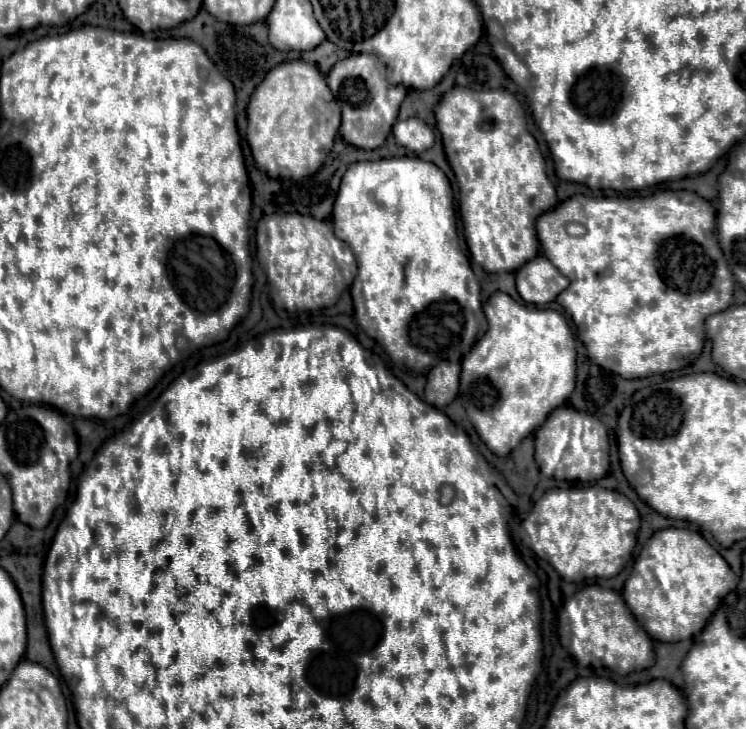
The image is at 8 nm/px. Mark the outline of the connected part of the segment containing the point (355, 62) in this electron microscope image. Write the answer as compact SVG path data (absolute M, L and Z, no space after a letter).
M365 53L337 61L327 75L327 83L343 111L343 123L341 123L343 139L359 149L381 147L391 131L391 125L397 119L399 105L407 89L403 85L395 87L389 85L385 65L375 55L365 55Z

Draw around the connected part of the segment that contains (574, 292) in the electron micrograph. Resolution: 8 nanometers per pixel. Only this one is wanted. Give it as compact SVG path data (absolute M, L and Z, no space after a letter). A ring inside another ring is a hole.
M693 191L603 199L573 195L537 219L537 235L543 255L569 279L569 287L559 293L557 303L571 315L589 359L625 379L669 373L689 365L703 349L705 317L727 309L729 265L715 237L715 209ZM569 223L575 227L565 231Z

